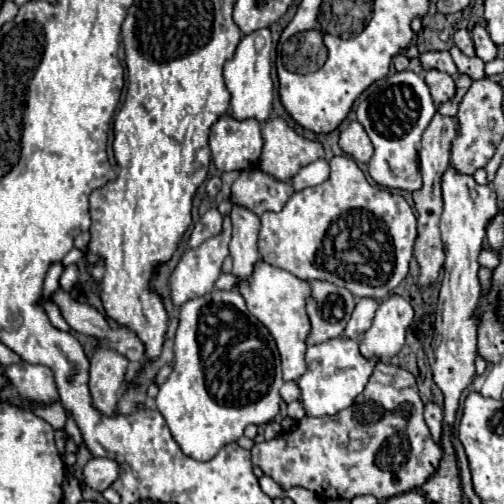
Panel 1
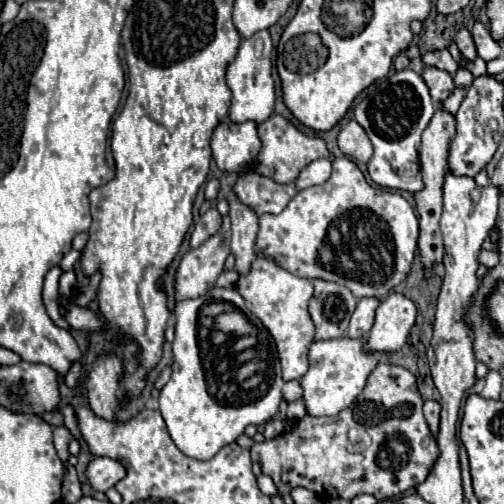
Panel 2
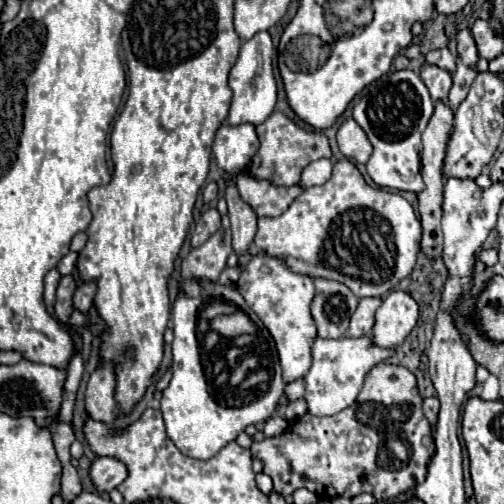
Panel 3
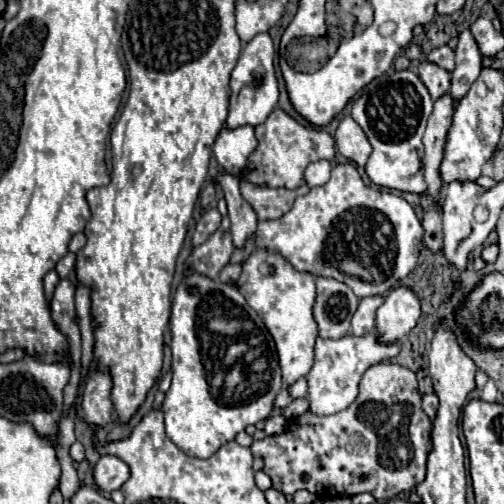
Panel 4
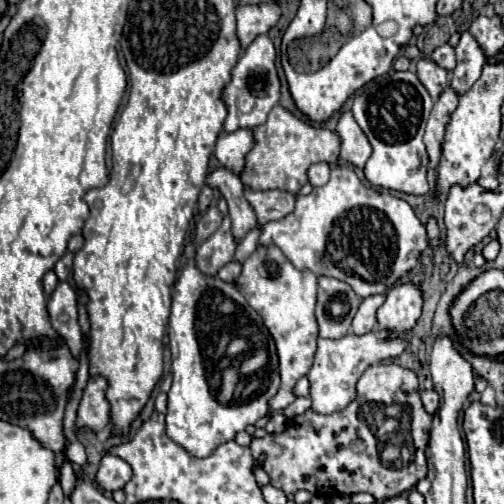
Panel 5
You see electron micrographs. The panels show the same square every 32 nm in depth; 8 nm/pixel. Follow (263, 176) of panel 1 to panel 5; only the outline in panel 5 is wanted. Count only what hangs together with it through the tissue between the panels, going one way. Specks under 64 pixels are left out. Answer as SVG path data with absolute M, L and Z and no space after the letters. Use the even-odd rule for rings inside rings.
M244 186L244 198L254 208L258 222L266 224L272 220L280 220L288 212L292 212L296 194L286 190L252 190Z

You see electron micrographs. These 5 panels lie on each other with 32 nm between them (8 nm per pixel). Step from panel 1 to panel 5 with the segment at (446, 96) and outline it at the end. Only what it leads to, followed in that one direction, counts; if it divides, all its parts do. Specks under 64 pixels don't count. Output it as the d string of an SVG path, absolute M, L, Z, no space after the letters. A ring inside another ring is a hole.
M422 58L418 62L418 78L430 92L432 100L436 100L448 88L448 72L428 58Z

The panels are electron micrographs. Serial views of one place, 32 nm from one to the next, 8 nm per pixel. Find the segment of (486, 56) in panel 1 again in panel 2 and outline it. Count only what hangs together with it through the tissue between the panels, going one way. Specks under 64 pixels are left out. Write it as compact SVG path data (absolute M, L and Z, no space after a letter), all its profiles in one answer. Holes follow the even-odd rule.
M476 22L474 28L472 28L472 38L474 38L474 44L476 44L476 52L480 58L484 58L486 62L498 58L502 54L502 44L492 40L488 28L482 24L482 22Z

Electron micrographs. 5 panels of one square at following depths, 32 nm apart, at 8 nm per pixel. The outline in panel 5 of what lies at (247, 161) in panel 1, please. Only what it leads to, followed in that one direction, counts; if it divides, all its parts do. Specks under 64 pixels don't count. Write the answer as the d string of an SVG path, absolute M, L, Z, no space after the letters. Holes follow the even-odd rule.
M240 128L236 132L222 132L218 136L214 154L224 168L232 170L234 174L240 174L244 168L244 158L252 150L252 146L254 146L252 130Z

